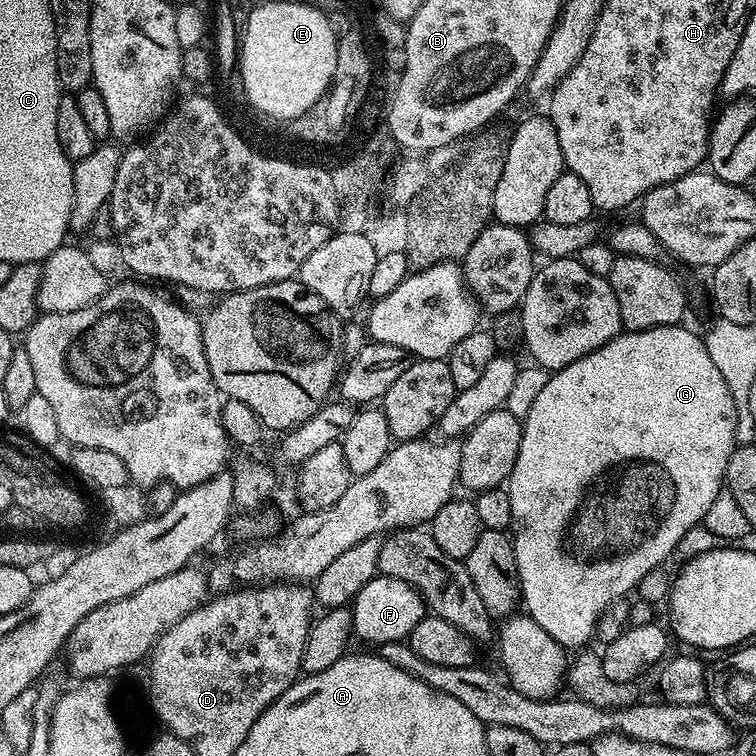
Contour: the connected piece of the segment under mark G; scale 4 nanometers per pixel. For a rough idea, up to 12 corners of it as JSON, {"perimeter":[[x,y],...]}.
{"perimeter":[[680,324],[542,386],[506,481],[573,650],[703,521],[734,398]]}

